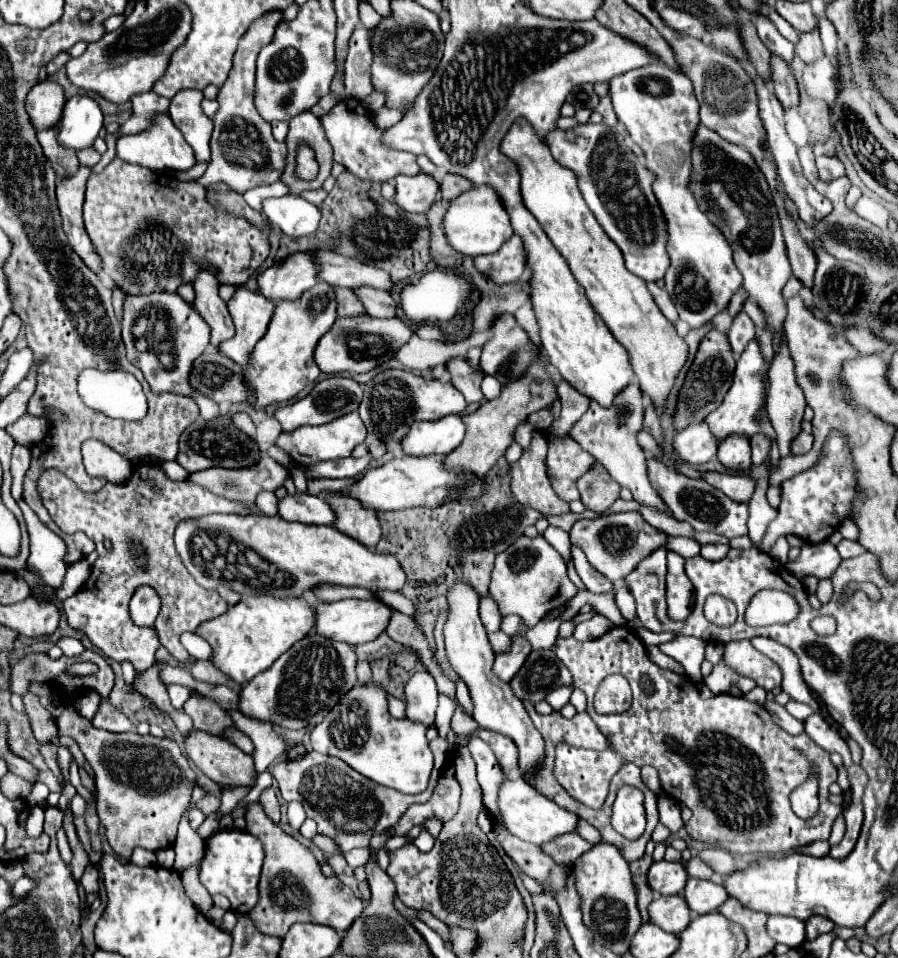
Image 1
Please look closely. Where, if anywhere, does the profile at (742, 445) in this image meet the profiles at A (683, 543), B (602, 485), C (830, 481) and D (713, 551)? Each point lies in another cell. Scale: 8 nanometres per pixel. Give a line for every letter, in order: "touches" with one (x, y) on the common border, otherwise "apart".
A: apart
B: apart
C: apart
D: apart

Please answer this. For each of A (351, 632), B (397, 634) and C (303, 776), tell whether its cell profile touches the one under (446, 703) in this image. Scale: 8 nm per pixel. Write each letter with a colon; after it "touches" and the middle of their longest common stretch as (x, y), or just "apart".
A: apart
B: touches (447, 694)
C: touches (446, 739)

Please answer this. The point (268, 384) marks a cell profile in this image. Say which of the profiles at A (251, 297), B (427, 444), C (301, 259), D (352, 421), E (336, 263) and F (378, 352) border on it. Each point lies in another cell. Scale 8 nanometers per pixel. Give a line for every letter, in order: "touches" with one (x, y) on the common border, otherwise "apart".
A: touches (262, 336)
B: apart
C: touches (299, 295)
D: apart
E: touches (327, 282)
F: touches (317, 345)

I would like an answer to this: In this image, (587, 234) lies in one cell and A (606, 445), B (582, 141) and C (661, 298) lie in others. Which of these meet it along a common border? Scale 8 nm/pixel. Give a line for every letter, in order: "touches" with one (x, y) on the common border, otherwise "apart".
A: touches (640, 390)
B: touches (593, 212)
C: touches (653, 297)

